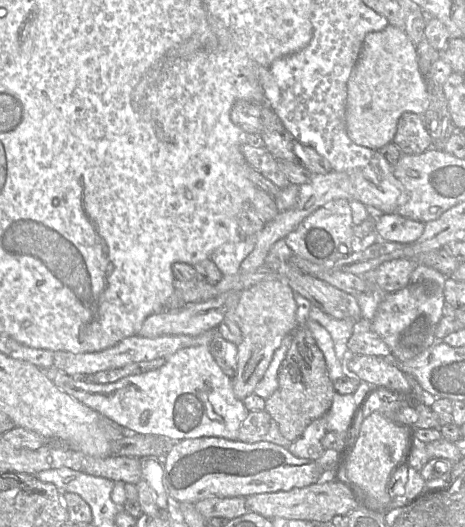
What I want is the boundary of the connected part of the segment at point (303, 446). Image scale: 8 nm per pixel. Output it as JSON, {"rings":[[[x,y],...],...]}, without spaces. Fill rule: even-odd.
{"rings":[[[327,413],[312,421],[301,436],[288,445],[288,451],[299,458],[317,460],[325,450],[321,441],[327,433],[326,424]]]}

